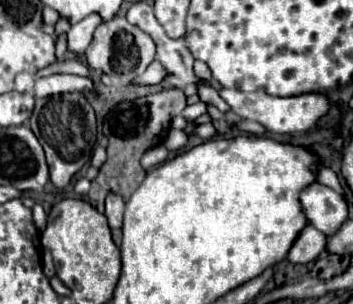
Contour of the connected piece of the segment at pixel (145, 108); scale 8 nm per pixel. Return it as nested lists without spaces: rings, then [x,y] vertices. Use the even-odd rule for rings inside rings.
[[[167,88],[157,94],[149,94],[145,98],[137,98],[135,102],[123,102],[115,106],[105,122],[103,122],[103,134],[107,136],[107,160],[101,166],[97,178],[91,182],[91,190],[87,194],[89,202],[101,210],[101,204],[107,196],[107,192],[123,196],[123,200],[129,200],[129,196],[137,190],[141,180],[145,178],[145,170],[141,168],[139,160],[145,150],[161,144],[165,134],[169,132],[169,124],[173,116],[181,114],[187,106],[187,96],[179,88]]]

